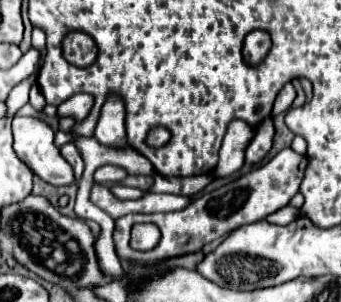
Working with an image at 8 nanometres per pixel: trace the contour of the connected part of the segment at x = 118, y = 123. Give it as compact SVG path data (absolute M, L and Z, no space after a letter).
M116 94L108 96L102 106L98 126L96 126L96 134L94 134L96 140L110 148L128 148L124 118L126 118L124 100Z

